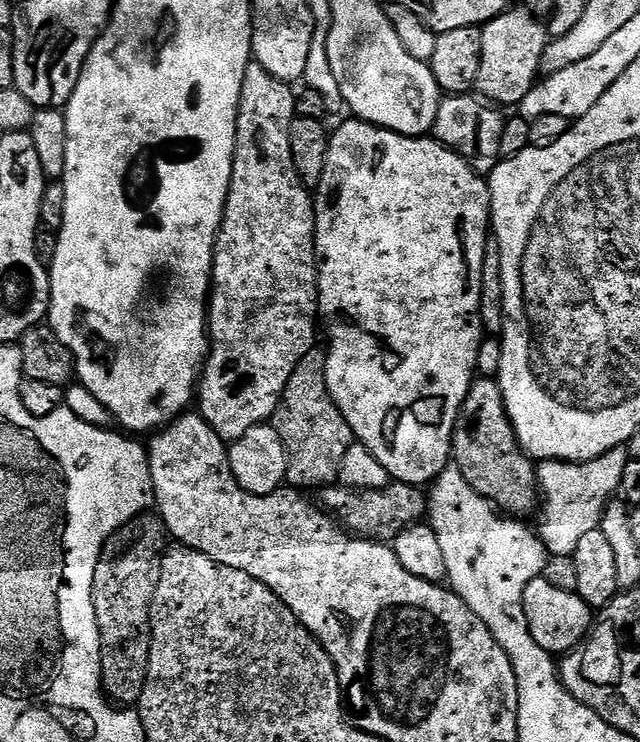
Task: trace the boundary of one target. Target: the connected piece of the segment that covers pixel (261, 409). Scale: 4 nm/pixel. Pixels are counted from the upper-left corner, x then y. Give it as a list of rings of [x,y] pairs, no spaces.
[[[258,63],[248,65],[236,119],[232,181],[212,259],[208,354],[198,381],[199,415],[226,442],[241,440],[251,428],[271,421],[298,362],[318,344],[316,210],[309,189],[294,170],[288,133],[297,117],[296,99],[293,85],[266,74]]]

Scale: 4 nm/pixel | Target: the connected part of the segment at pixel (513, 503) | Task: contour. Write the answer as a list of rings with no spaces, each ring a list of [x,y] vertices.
[[[473,379],[470,390],[466,394],[466,402],[462,402],[462,410],[458,414],[458,422],[452,435],[454,464],[460,469],[462,478],[470,482],[472,489],[483,500],[488,501],[509,517],[524,518],[527,512],[535,513],[538,508],[537,465],[520,447],[512,419],[508,417],[508,411],[504,408],[504,395],[499,383],[495,379],[480,379]]]

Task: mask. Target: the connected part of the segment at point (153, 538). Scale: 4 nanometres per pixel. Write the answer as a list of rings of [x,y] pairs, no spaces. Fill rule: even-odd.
[[[156,514],[135,516],[131,522],[113,534],[104,544],[104,553],[94,574],[92,605],[100,631],[100,679],[109,699],[120,706],[139,705],[144,684],[148,681],[148,663],[152,649],[152,603],[158,590],[164,553],[169,547],[170,537],[163,520]]]

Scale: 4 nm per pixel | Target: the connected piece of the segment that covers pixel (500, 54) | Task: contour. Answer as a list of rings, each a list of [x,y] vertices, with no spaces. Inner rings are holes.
[[[509,10],[494,17],[480,28],[482,34],[482,58],[478,66],[475,91],[485,101],[496,106],[518,106],[526,94],[538,83],[544,51],[550,43],[543,19],[527,10]]]

